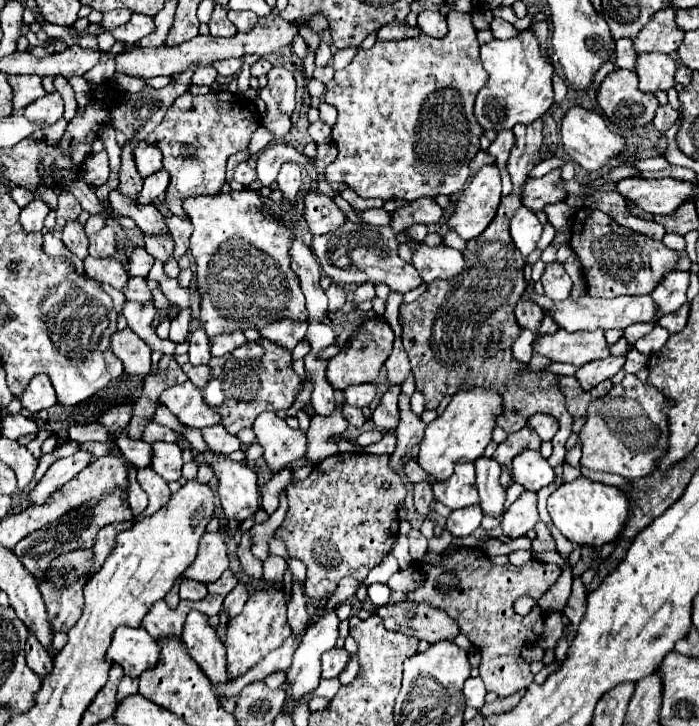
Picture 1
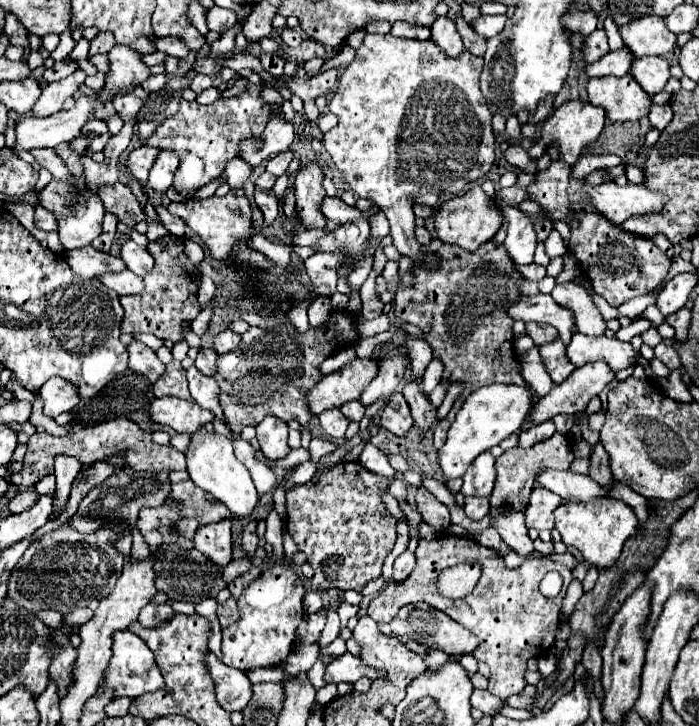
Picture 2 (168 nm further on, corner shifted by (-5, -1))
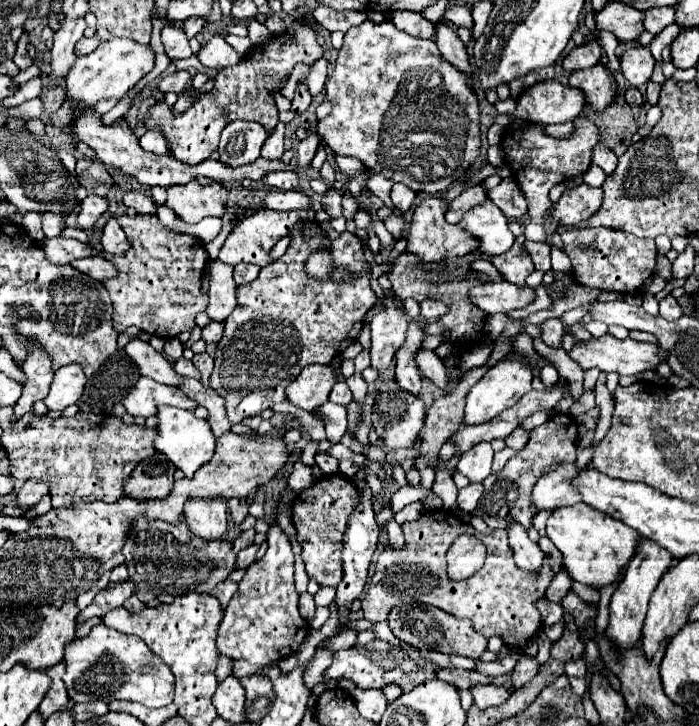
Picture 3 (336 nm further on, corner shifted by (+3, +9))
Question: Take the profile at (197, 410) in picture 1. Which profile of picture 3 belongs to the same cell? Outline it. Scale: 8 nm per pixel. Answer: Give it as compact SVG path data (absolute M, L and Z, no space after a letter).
M139 378L137 386L123 400L123 406L125 406L127 414L143 416L143 418L155 416L157 406L161 406L161 404L183 408L183 410L195 410L197 408L197 402L187 398L177 388L159 384L159 382L149 380L149 378Z

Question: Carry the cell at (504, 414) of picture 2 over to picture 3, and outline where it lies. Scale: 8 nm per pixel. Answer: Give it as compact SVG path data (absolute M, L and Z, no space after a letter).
M507 358L497 362L493 368L487 370L487 374L471 388L467 394L467 406L465 406L465 424L483 424L493 420L503 410L511 408L523 394L531 390L533 380L533 366L527 360L521 358Z

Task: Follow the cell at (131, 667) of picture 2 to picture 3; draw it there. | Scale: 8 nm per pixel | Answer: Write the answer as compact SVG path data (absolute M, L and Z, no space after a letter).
M99 624L83 638L75 638L65 646L65 676L69 698L73 702L113 702L133 700L147 708L163 708L173 700L173 674L169 666L155 656L141 638L125 636L117 630Z

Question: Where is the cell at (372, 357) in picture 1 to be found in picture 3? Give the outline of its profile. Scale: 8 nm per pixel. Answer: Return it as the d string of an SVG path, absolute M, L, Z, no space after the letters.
M311 364L305 366L301 376L293 380L287 388L287 400L307 412L315 412L321 404L327 402L333 384L337 382L337 372L331 366Z

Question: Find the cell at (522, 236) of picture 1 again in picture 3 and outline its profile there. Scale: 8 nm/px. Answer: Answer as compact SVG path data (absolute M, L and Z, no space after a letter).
M487 200L485 204L479 204L477 208L471 208L457 222L457 226L469 232L469 236L477 238L479 242L477 250L481 254L491 254L491 256L503 254L513 246L515 236L509 232L507 224L509 220L491 200Z

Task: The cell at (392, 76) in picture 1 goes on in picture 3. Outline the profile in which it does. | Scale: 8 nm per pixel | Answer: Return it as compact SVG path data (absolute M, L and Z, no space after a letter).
M365 20L345 34L325 90L333 102L333 110L317 124L321 140L325 140L335 154L353 156L371 172L401 182L415 192L445 192L479 156L479 102L467 78L441 58L435 40L413 38L397 30L389 20L381 24Z

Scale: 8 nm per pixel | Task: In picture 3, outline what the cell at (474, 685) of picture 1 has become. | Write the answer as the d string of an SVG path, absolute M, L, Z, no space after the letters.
M487 684L487 686L475 686L471 688L471 694L475 698L475 706L485 710L491 706L499 706L509 698L507 688L503 686L495 686L495 684Z

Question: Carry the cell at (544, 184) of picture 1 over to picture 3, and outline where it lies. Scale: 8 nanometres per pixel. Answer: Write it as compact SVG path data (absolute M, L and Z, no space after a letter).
M473 186L473 188L465 188L447 208L445 212L445 220L449 220L449 224L455 224L457 220L461 220L461 216L477 206L477 204L483 204L487 200L487 194L485 194L485 188L483 186Z

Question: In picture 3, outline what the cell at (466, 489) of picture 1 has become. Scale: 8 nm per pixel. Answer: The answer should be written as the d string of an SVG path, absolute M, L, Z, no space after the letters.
M481 442L459 458L457 470L471 482L483 482L491 474L491 462L493 462L493 448L489 442Z

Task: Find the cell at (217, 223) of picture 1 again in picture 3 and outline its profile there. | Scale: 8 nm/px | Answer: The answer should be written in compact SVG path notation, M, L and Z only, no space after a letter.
M191 180L183 186L181 184L169 186L167 194L169 194L167 206L181 220L197 224L205 216L223 216L229 192L217 182L201 186L197 180Z

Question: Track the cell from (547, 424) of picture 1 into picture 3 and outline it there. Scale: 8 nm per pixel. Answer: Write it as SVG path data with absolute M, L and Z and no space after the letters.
M515 428L515 430L505 438L505 444L507 444L507 448L511 448L511 450L521 450L521 448L527 444L527 440L529 440L529 432L523 430L523 428Z

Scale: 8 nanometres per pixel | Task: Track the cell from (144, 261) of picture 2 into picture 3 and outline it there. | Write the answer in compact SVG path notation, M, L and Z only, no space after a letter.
M111 218L105 226L103 226L103 234L101 234L101 246L105 252L111 254L123 254L131 248L125 232L121 230L121 226L117 224L115 218Z

